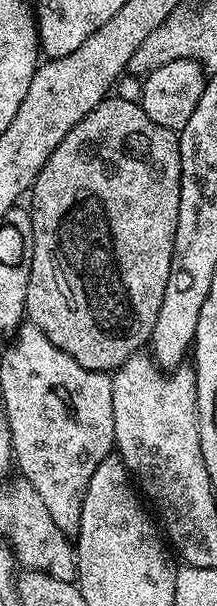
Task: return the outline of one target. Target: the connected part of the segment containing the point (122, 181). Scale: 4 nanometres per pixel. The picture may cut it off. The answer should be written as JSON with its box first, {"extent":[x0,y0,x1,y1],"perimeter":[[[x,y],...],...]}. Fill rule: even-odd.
{"extent":[26,95,180,373],"perimeter":[[[109,95],[103,103],[94,107],[86,119],[78,122],[68,132],[66,139],[54,147],[50,159],[37,175],[30,190],[32,205],[32,226],[34,227],[34,259],[30,267],[30,283],[26,287],[26,317],[33,325],[37,325],[62,351],[82,367],[108,373],[120,368],[120,364],[141,352],[151,342],[154,323],[158,323],[158,311],[162,308],[162,295],[166,295],[166,279],[170,279],[170,259],[174,255],[174,231],[178,231],[178,199],[180,198],[180,139],[173,130],[158,127],[150,115],[135,100],[127,101],[124,97]]]}

